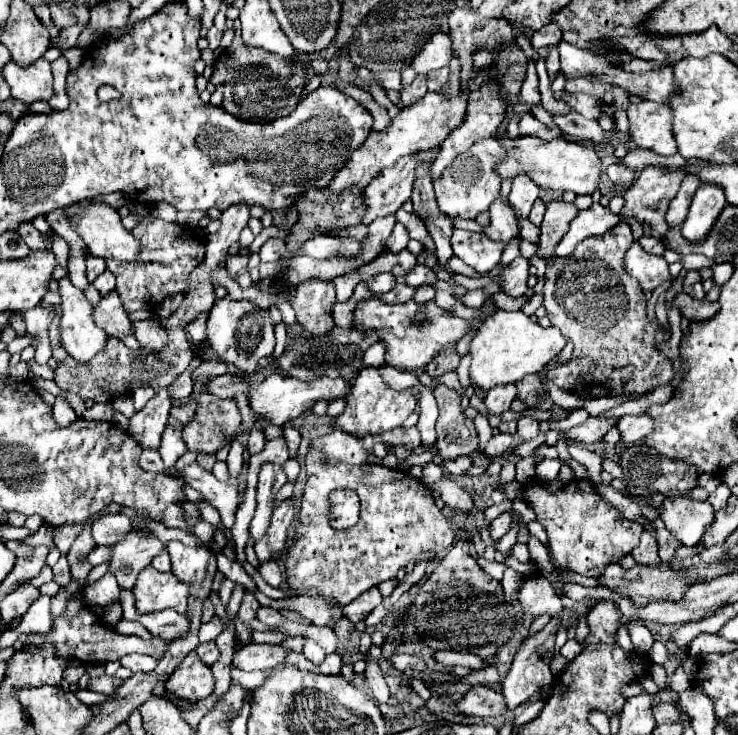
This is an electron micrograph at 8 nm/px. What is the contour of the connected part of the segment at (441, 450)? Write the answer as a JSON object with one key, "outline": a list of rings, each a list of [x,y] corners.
{"outline":[[[438,385],[434,389],[434,397],[440,407],[440,417],[436,421],[438,433],[438,455],[442,459],[456,459],[458,455],[468,455],[478,447],[478,435],[468,435],[466,415],[460,407],[460,395],[446,387]]]}

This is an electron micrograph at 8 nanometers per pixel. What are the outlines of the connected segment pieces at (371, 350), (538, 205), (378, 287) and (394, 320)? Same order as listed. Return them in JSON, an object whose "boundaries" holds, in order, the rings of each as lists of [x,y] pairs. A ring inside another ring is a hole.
{"boundaries":[[[[382,341],[376,342],[374,345],[371,345],[364,353],[364,359],[362,363],[362,367],[354,373],[352,377],[345,377],[347,381],[350,381],[351,378],[356,378],[358,373],[364,367],[372,366],[372,365],[380,365],[384,362],[384,355],[385,355],[385,346]]],[[[536,199],[534,201],[534,207],[532,207],[532,211],[530,211],[530,221],[538,227],[540,223],[542,223],[542,217],[544,217],[544,211],[546,211],[546,205],[542,203],[542,199]]],[[[378,273],[368,279],[368,287],[374,293],[386,293],[396,285],[396,277],[392,273]]],[[[374,299],[358,303],[354,311],[354,325],[356,327],[374,327],[378,337],[386,341],[386,363],[404,371],[404,369],[418,369],[428,365],[434,355],[438,355],[444,349],[456,347],[456,343],[470,331],[476,329],[480,323],[478,319],[462,319],[452,315],[450,311],[444,311],[436,305],[436,301],[428,301],[424,305],[416,303],[414,299],[398,305],[378,303]]]]}

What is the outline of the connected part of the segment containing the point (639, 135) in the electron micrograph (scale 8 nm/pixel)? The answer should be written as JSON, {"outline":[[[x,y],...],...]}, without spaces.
{"outline":[[[638,101],[628,105],[630,137],[638,147],[650,149],[658,155],[674,155],[676,139],[672,133],[674,111],[664,103]]]}

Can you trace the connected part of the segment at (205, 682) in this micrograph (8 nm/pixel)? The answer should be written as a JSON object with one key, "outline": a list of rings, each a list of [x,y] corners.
{"outline":[[[190,651],[168,677],[166,689],[176,693],[180,699],[190,701],[206,699],[214,691],[212,669],[204,661],[200,661],[196,651]]]}

